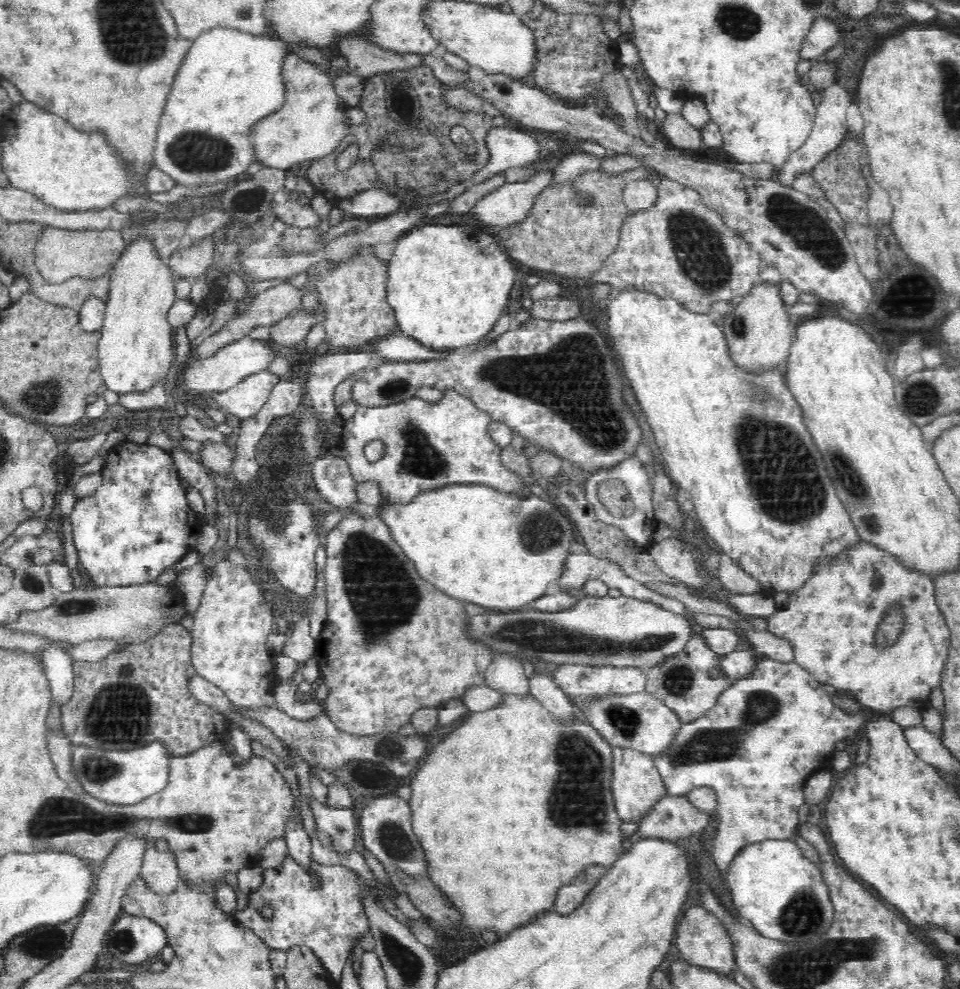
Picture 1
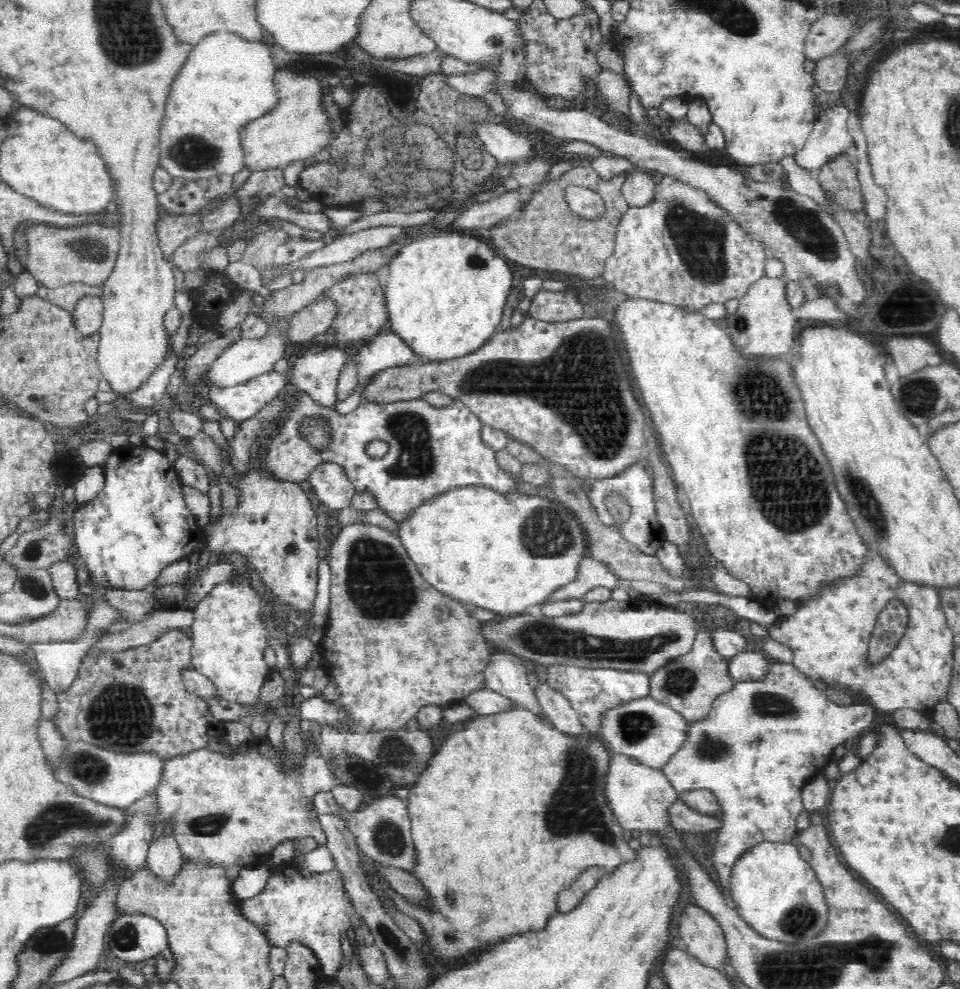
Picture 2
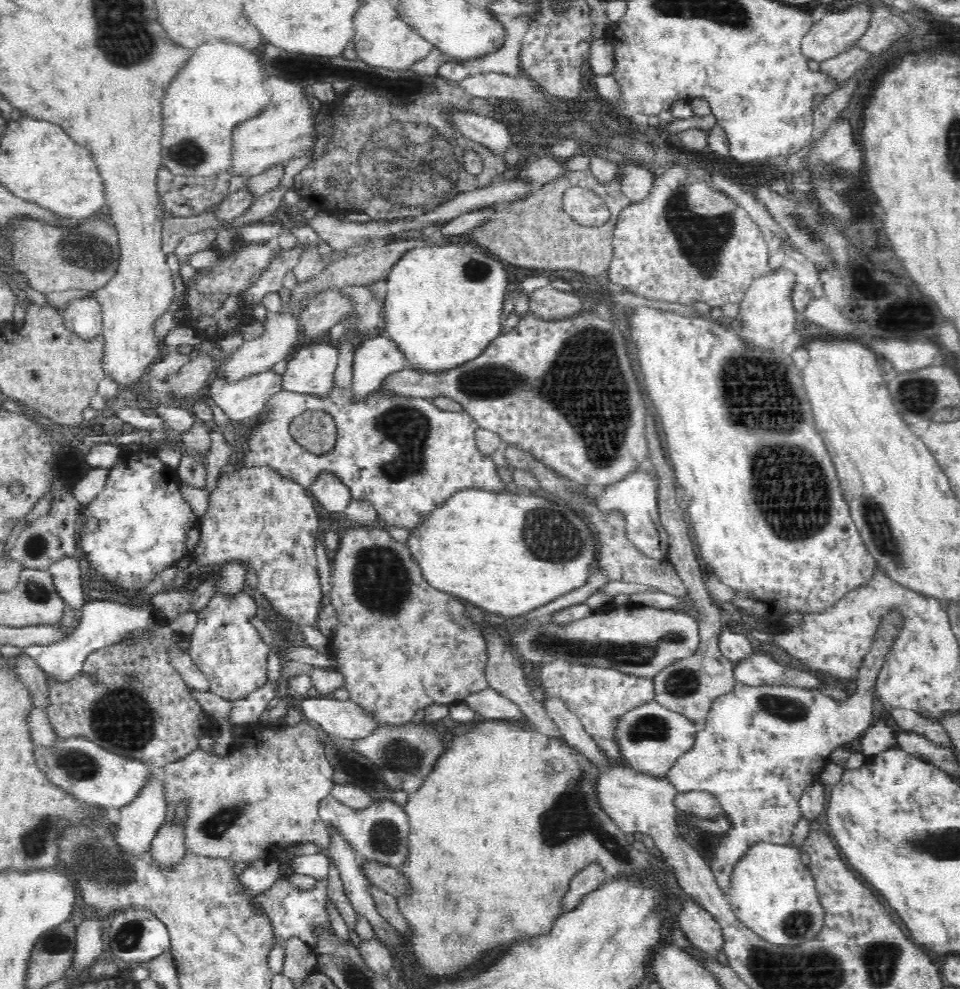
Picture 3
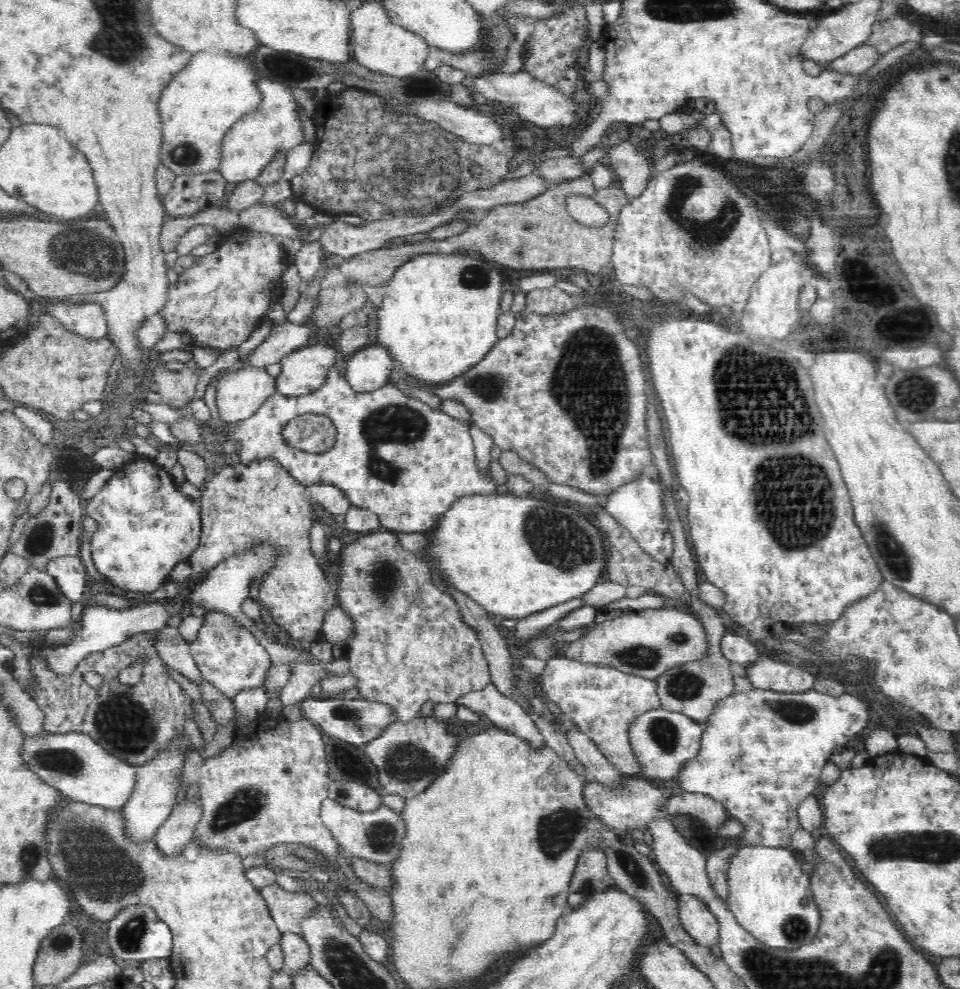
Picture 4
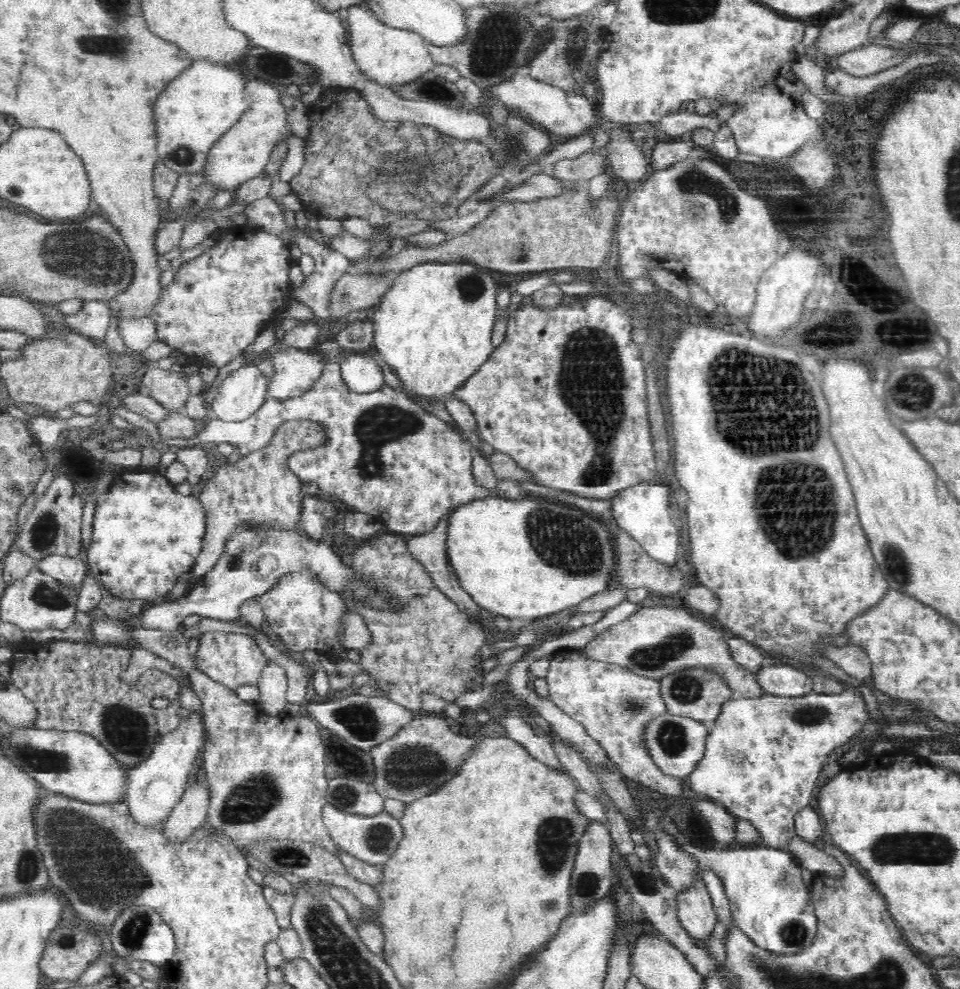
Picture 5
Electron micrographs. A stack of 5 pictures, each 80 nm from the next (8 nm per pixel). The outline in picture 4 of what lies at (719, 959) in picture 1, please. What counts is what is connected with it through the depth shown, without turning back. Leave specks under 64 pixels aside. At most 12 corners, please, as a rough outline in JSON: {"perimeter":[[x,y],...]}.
{"perimeter":[[679,895],[678,914],[699,945],[716,944],[719,923],[703,898]]}

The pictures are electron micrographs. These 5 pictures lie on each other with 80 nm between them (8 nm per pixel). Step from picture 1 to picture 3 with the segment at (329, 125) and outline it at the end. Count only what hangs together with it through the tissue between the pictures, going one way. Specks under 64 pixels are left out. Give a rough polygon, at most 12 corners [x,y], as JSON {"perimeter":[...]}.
{"perimeter":[[262,82],[268,104],[229,139],[228,170],[245,179],[312,139],[306,89]]}

